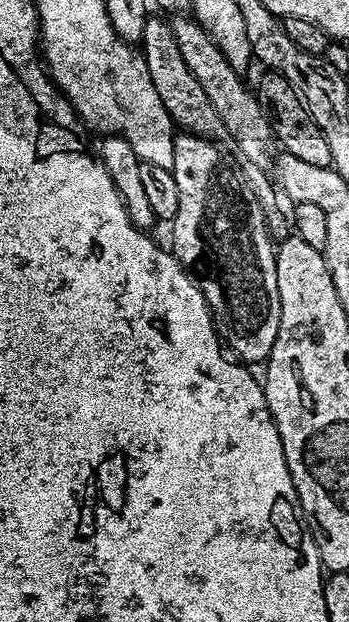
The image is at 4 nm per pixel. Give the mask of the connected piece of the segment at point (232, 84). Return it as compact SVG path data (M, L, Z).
M175 16L170 19L171 31L177 40L177 48L181 48L181 56L185 59L185 64L189 64L189 72L193 72L193 76L197 76L197 84L201 84L201 88L205 88L209 100L213 100L213 108L217 108L217 116L221 116L221 124L225 124L225 128L229 132L233 146L236 146L242 158L249 160L253 164L257 164L257 168L266 171L272 165L273 153L271 154L271 146L273 147L273 135L271 133L271 121L267 119L267 113L263 110L263 105L258 97L242 82L240 73L231 67L229 60L225 60L225 56L221 52L221 48L217 48L217 44L203 31L202 26L191 16Z

